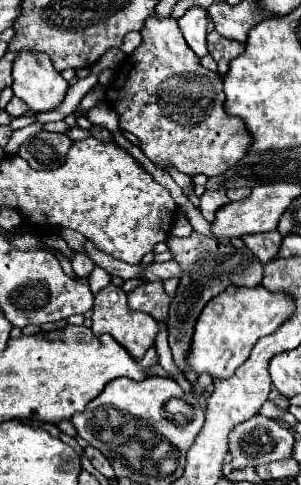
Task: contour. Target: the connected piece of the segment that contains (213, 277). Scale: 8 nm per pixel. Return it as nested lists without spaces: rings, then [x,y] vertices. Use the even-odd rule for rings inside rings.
[[[193,232],[187,238],[169,236],[165,240],[169,250],[173,252],[173,260],[181,266],[181,280],[177,286],[177,294],[169,308],[167,318],[167,332],[169,332],[169,348],[173,352],[175,366],[189,374],[189,366],[185,364],[185,352],[189,352],[189,344],[193,340],[193,328],[197,316],[201,314],[203,306],[217,294],[221,294],[227,286],[257,286],[263,278],[263,264],[249,252],[247,248],[233,248],[229,242],[221,242],[211,236],[203,236]]]

